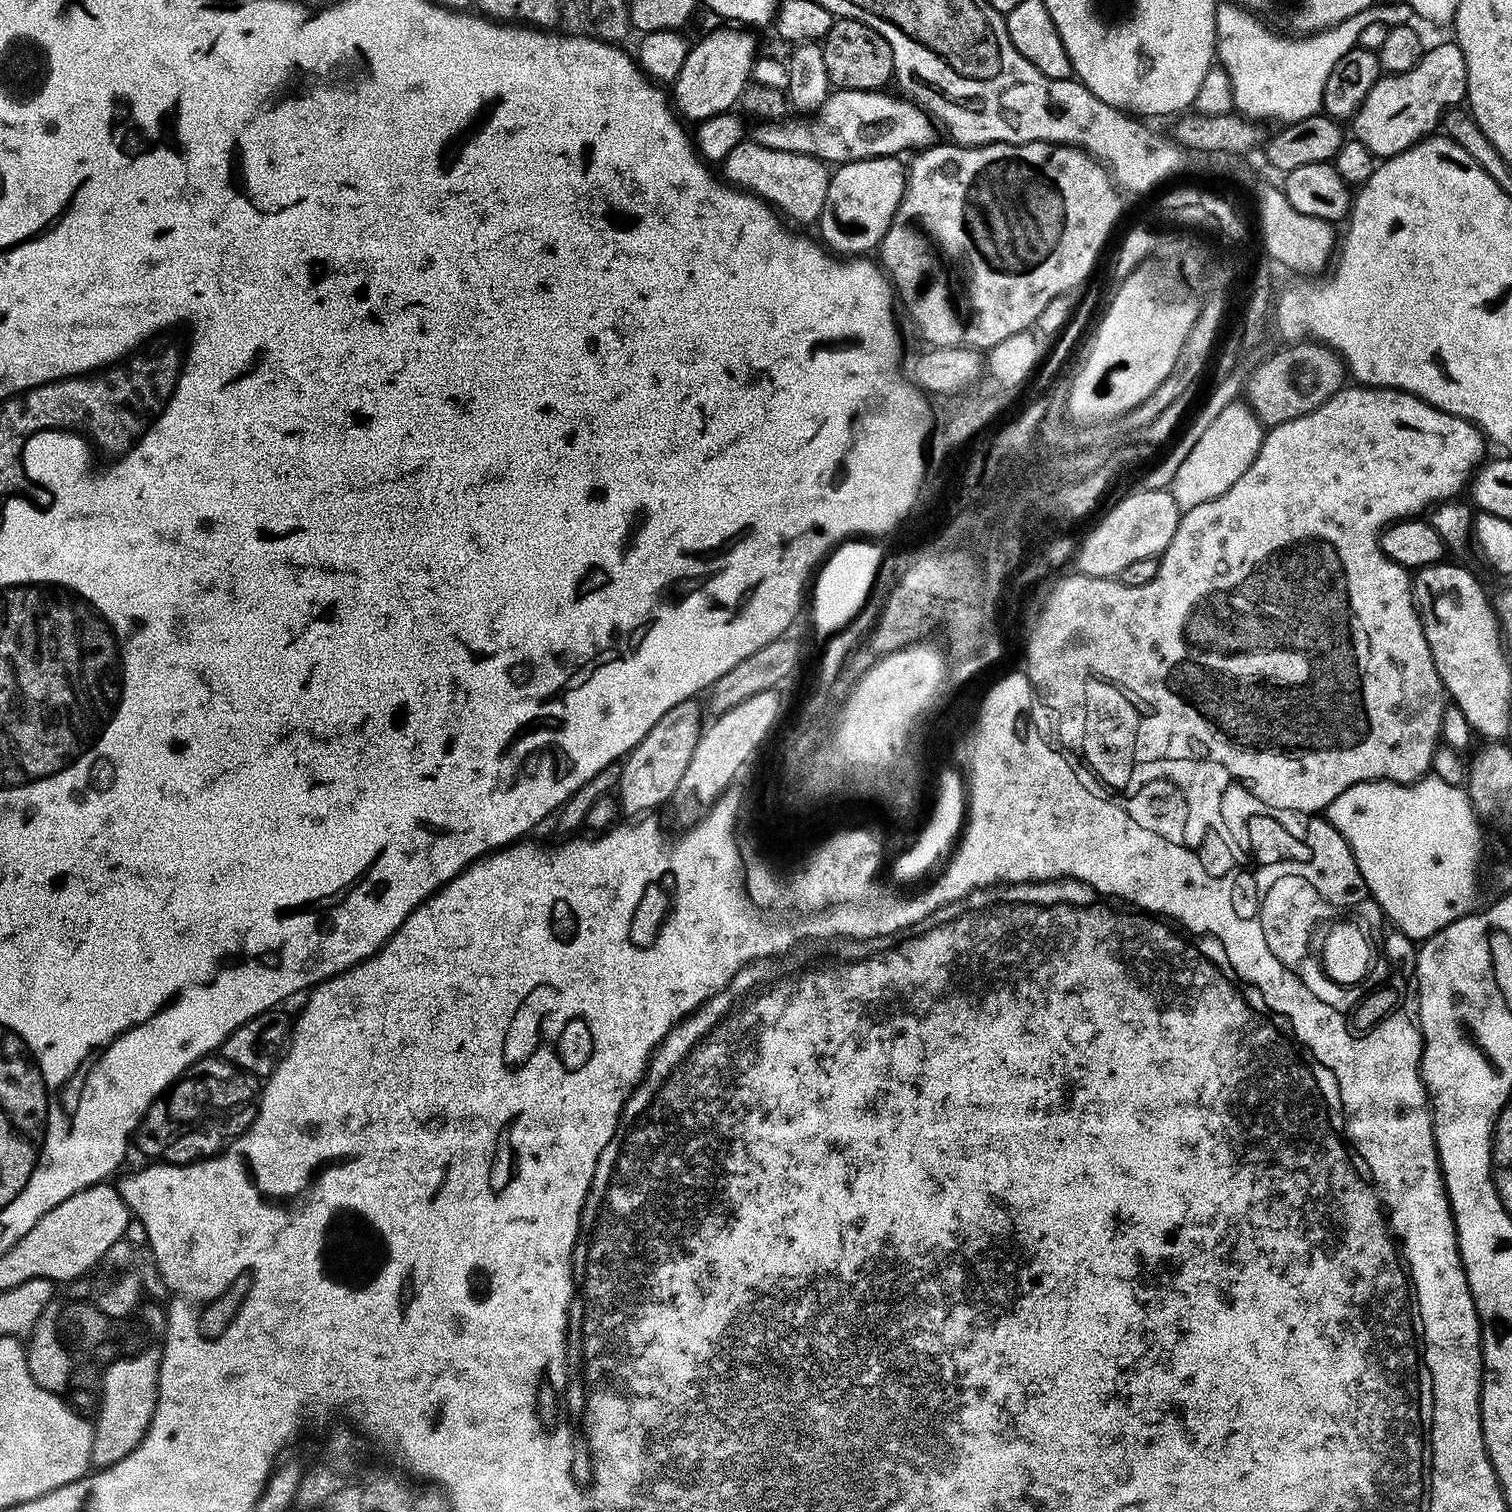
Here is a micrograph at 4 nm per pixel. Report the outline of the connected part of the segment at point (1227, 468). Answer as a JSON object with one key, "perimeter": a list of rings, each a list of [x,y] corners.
{"perimeter":[[[1235,402],[1226,406],[1178,466],[1170,485],[1174,502],[1182,510],[1187,510],[1202,506],[1202,502],[1210,502],[1230,490],[1230,486],[1234,486],[1234,482],[1238,482],[1238,478],[1242,478],[1244,471],[1252,465],[1252,459],[1264,441],[1265,431],[1265,425],[1247,403]]]}

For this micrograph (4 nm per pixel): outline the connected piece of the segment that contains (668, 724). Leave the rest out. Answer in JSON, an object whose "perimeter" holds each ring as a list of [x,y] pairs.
{"perimeter":[[[693,698],[686,702],[678,702],[674,710],[666,710],[658,722],[633,746],[631,752],[623,757],[624,769],[618,787],[618,803],[625,813],[652,814],[655,808],[660,808],[671,801],[672,795],[678,789],[690,758],[693,757],[695,744],[698,742],[702,729],[705,727],[705,709],[700,709],[701,701]]]}

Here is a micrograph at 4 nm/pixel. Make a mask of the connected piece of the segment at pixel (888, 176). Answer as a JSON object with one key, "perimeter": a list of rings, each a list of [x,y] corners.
{"perimeter":[[[878,156],[841,163],[833,171],[826,202],[816,221],[819,239],[829,251],[840,256],[862,256],[879,247],[905,190],[907,173],[900,161],[896,156]]]}

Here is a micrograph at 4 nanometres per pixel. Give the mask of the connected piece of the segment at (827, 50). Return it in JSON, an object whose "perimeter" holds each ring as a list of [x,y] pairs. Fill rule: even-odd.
{"perimeter":[[[833,19],[830,30],[822,41],[826,74],[833,89],[878,91],[884,90],[894,80],[894,50],[878,34],[878,30],[852,19]]]}

